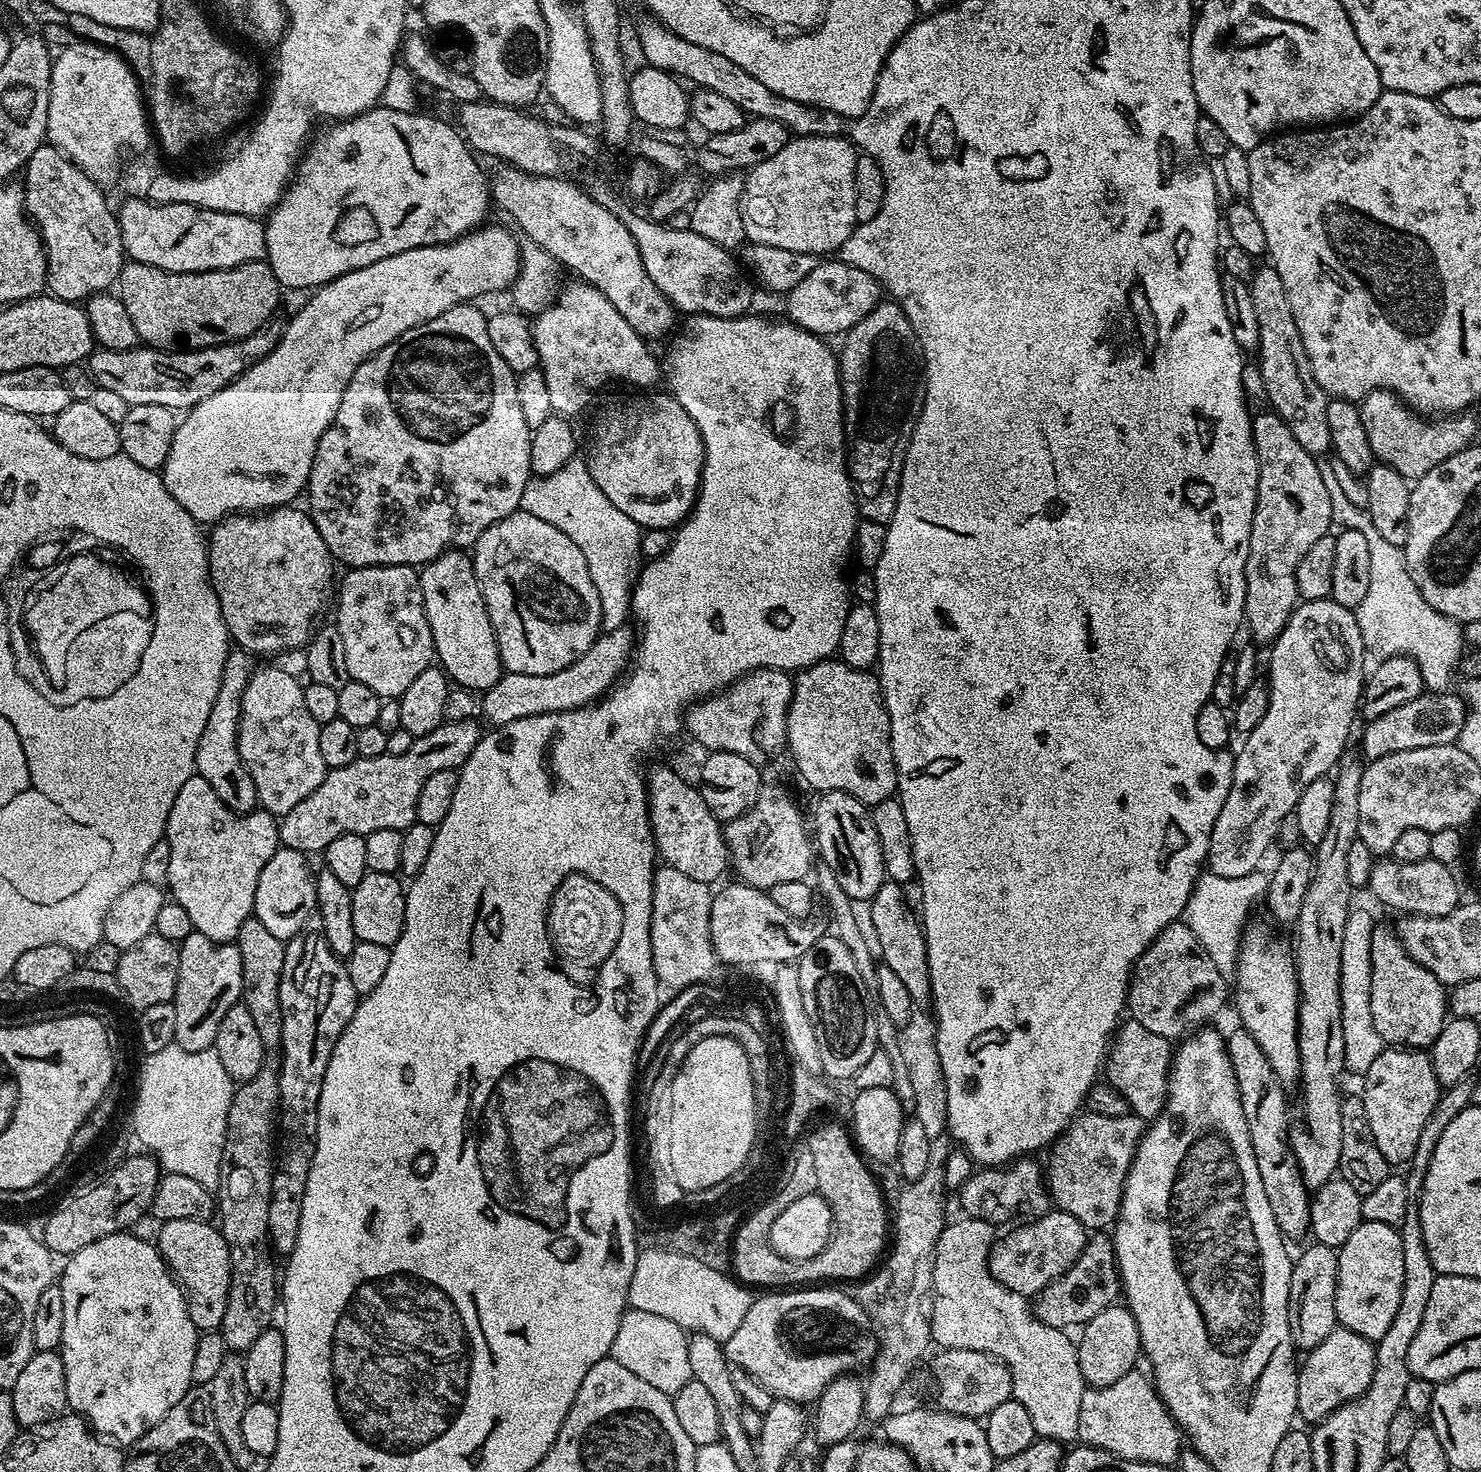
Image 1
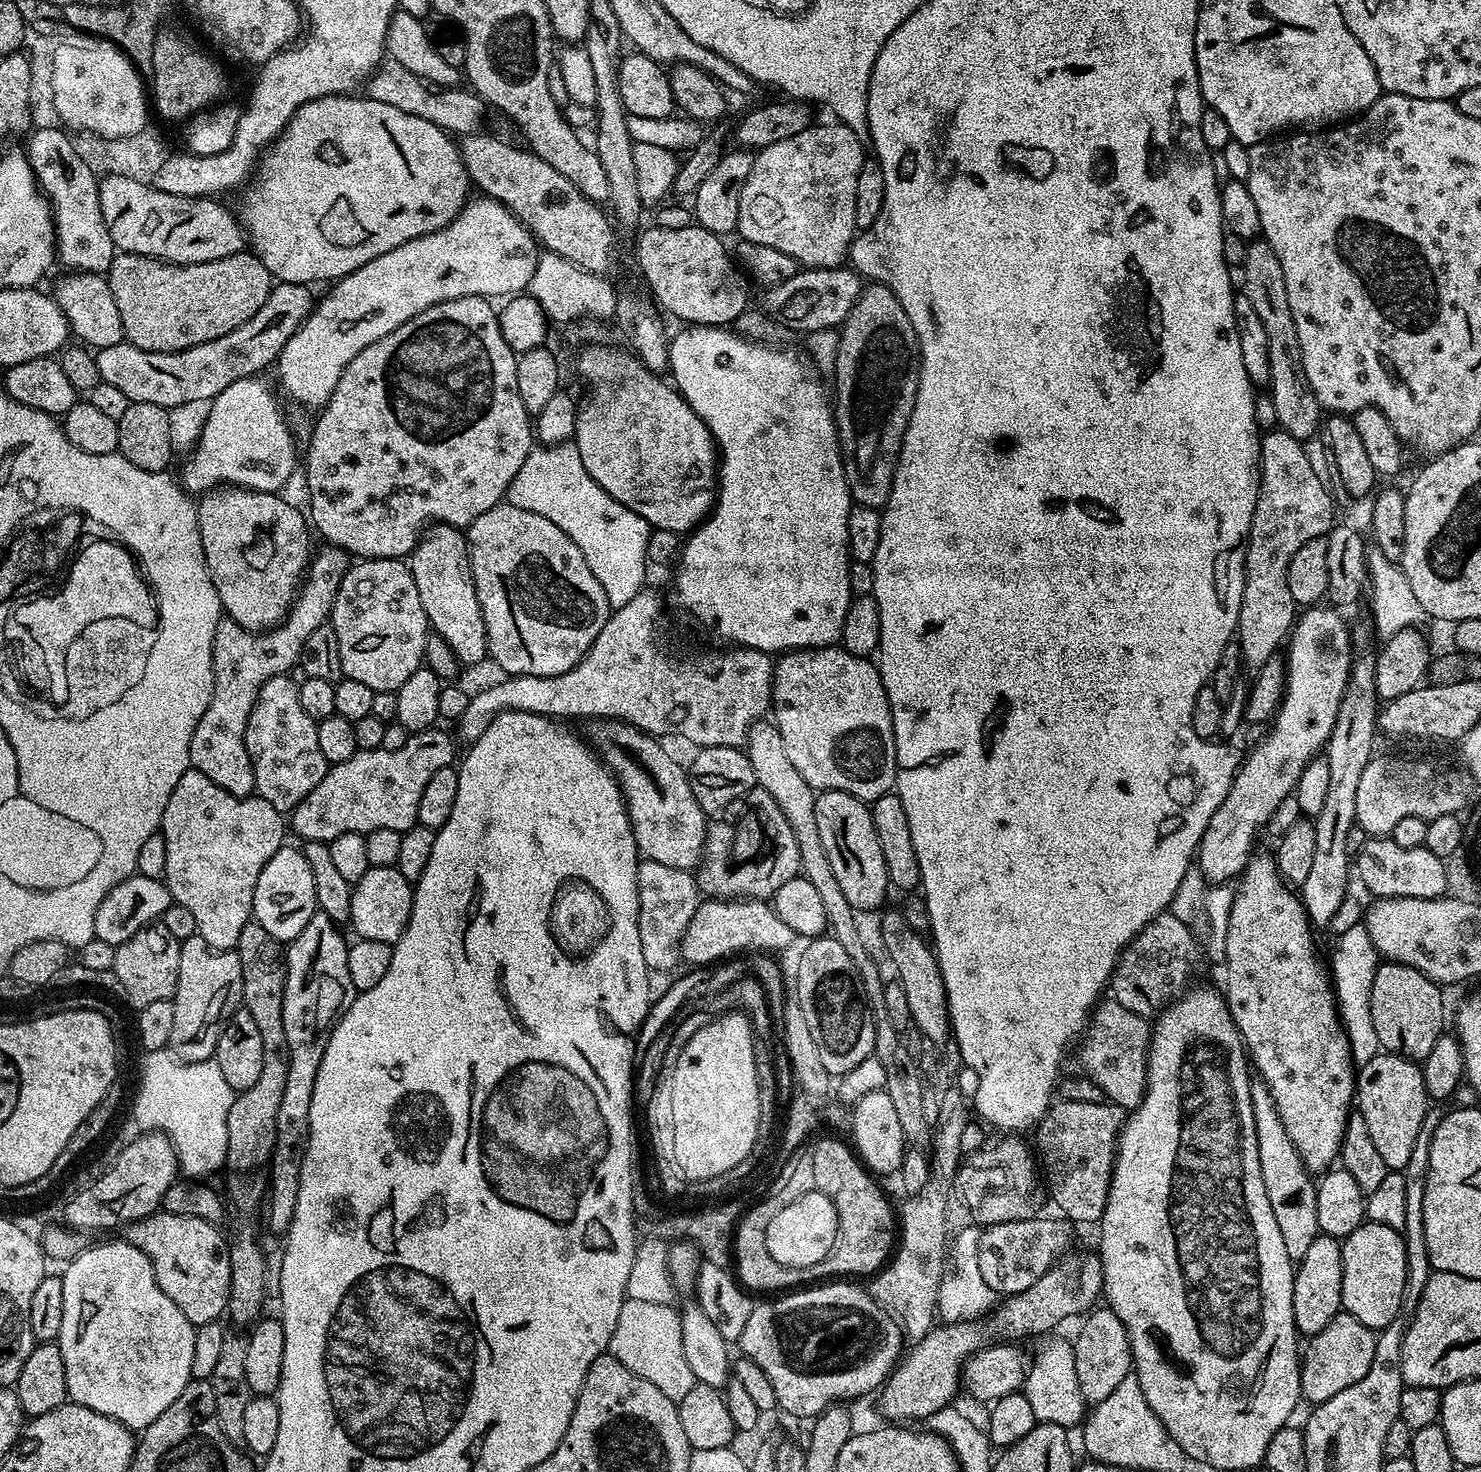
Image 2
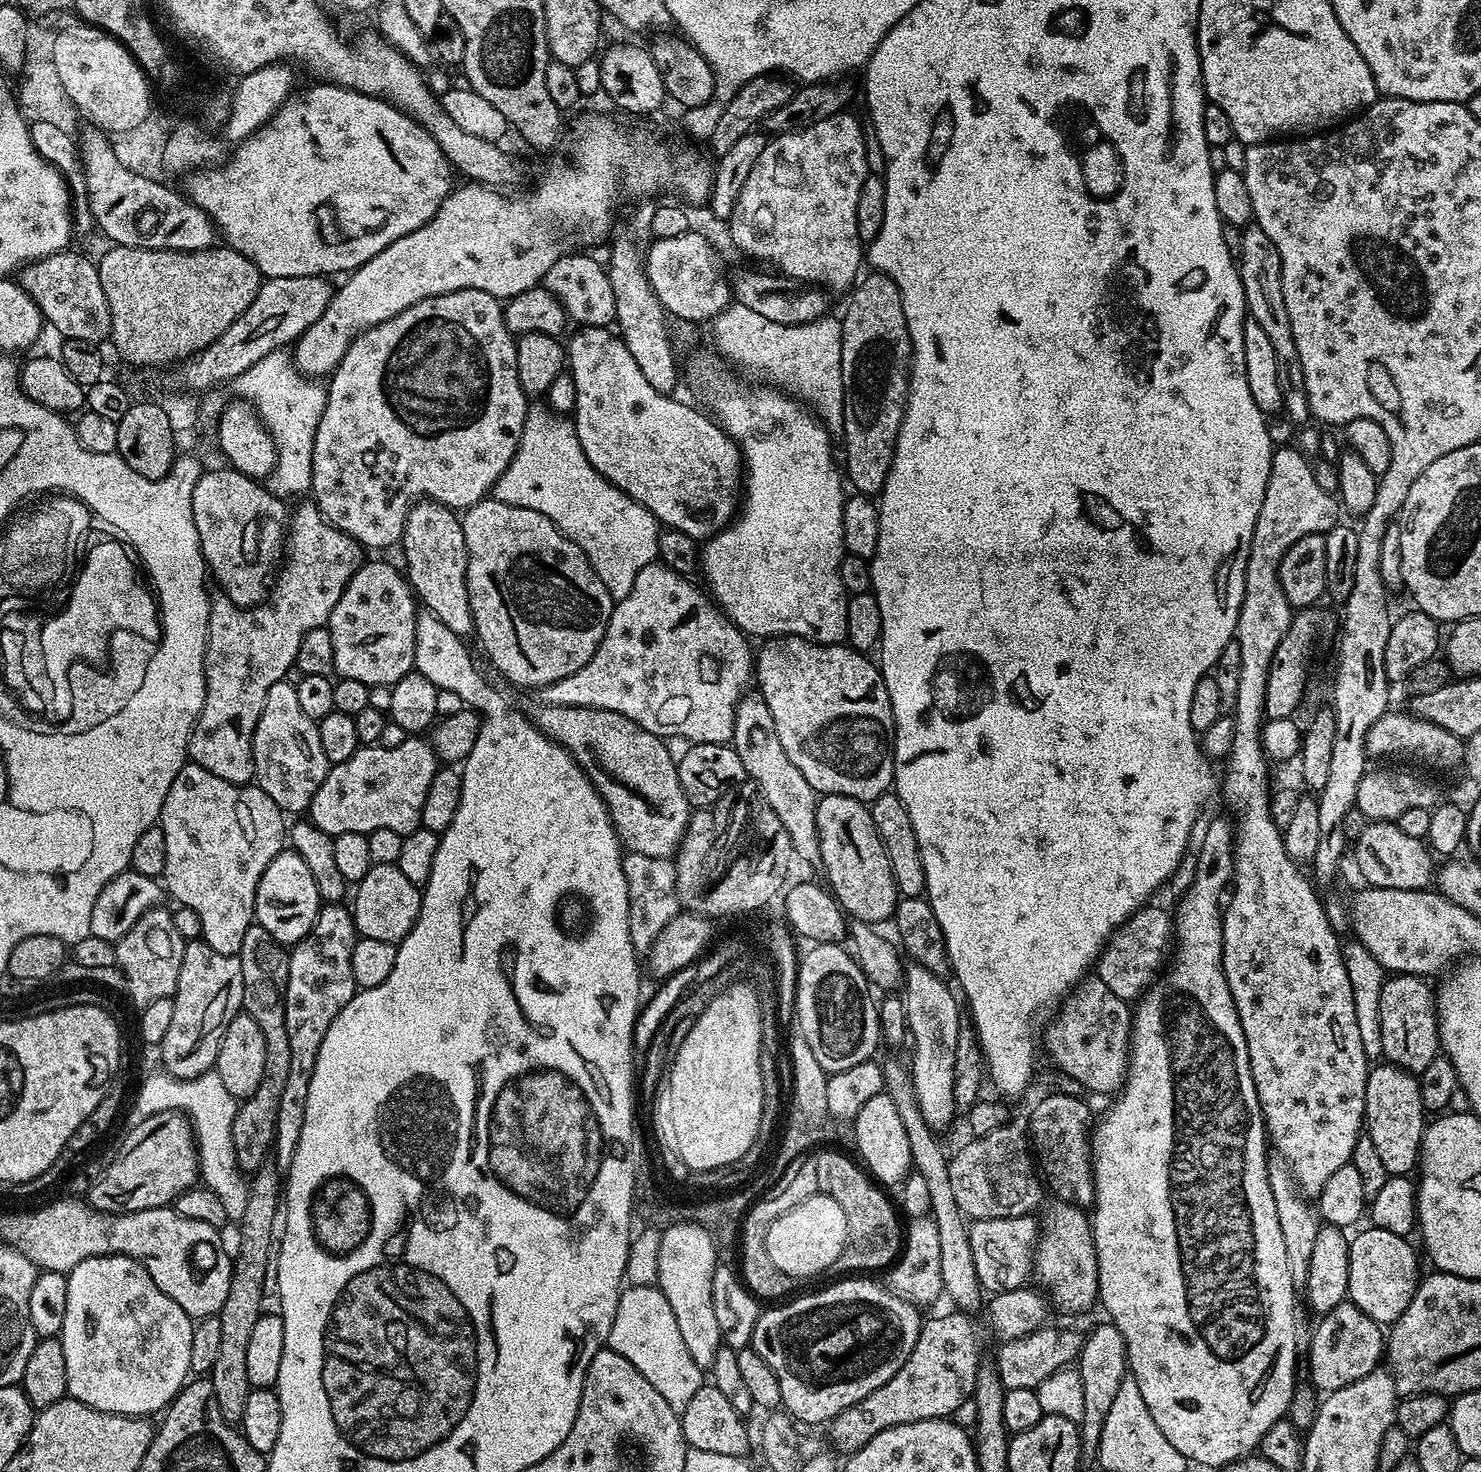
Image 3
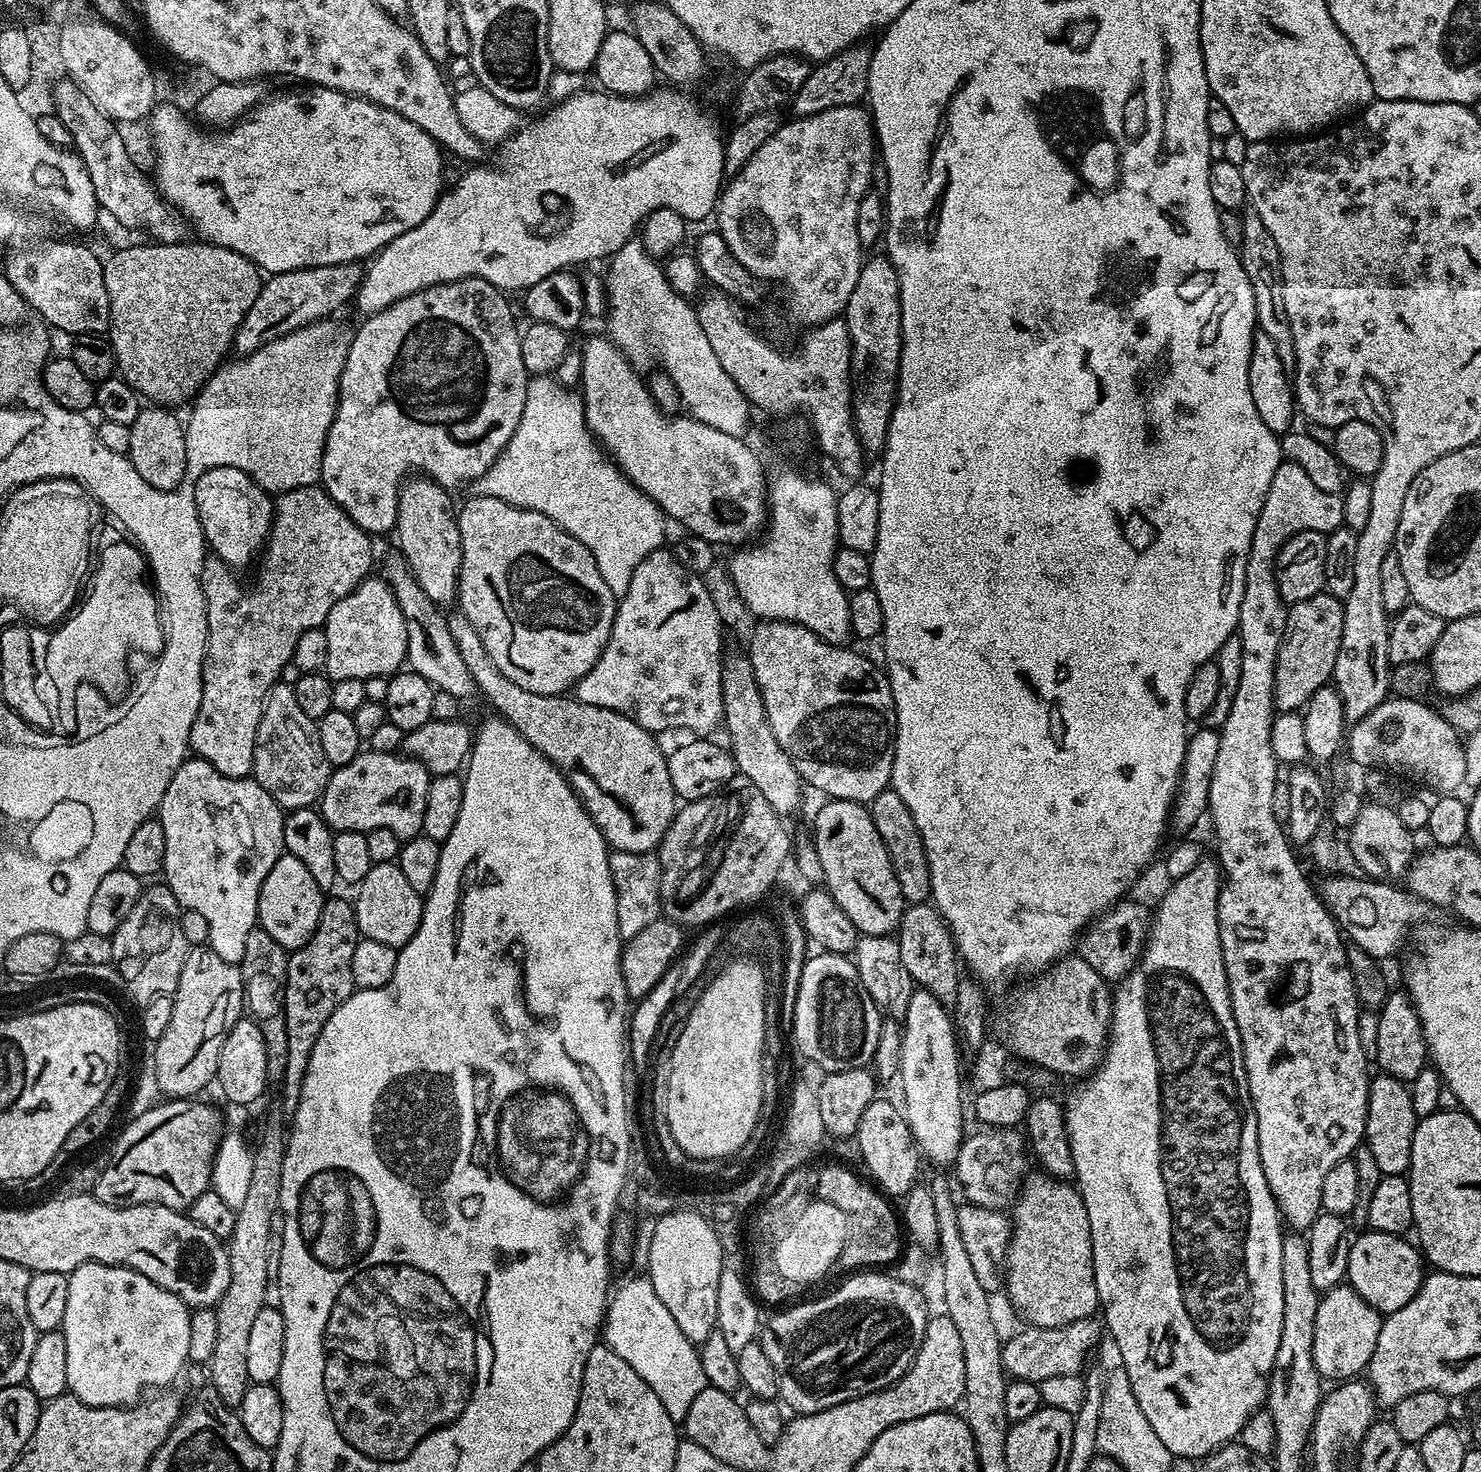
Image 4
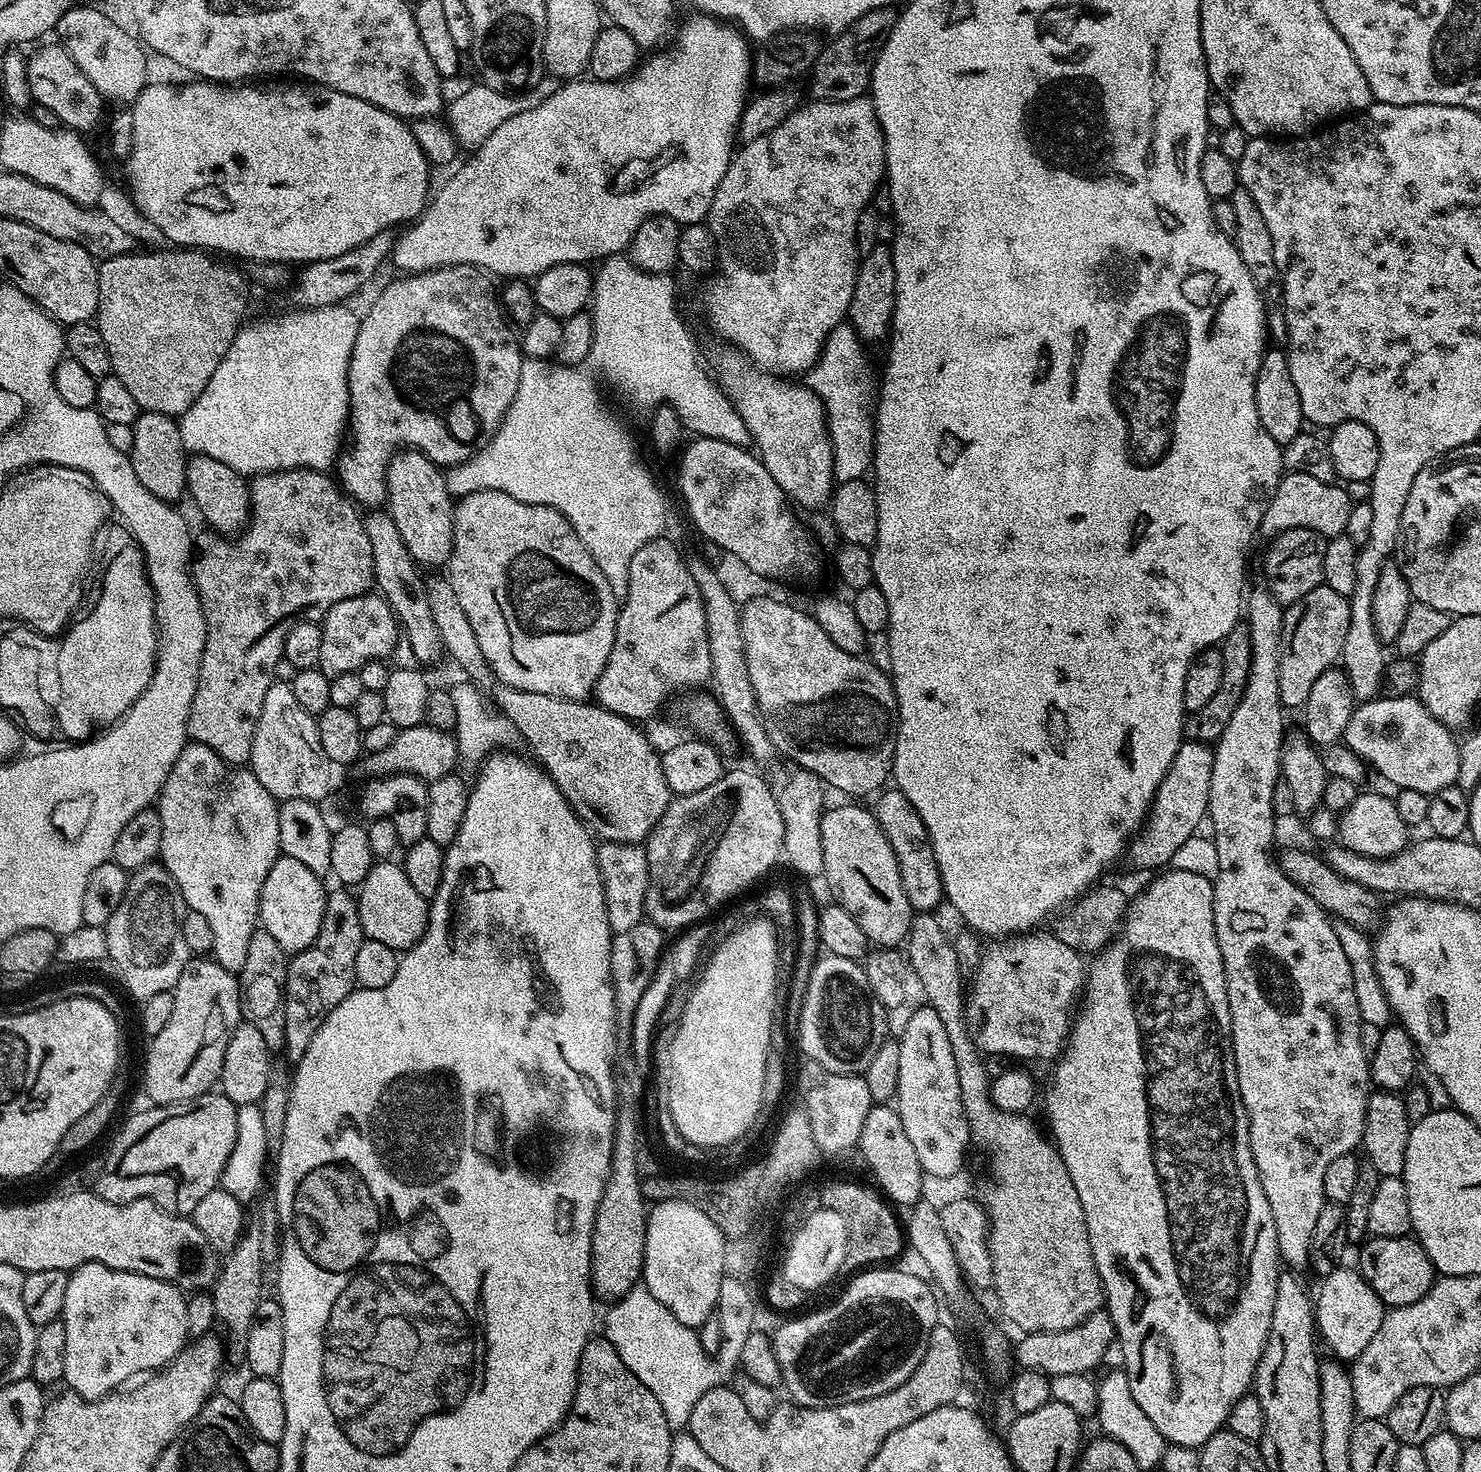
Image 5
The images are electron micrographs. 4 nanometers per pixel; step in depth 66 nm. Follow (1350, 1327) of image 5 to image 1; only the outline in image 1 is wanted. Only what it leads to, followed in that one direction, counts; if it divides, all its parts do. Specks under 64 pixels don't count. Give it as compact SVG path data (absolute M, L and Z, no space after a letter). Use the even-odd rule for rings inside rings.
M1336 1327L1305 1356L1308 1357L1305 1358L1304 1364L1302 1360L1296 1373L1296 1411L1301 1421L1309 1420L1309 1425L1312 1426L1326 1419L1334 1410L1338 1410L1338 1406L1361 1396L1366 1386L1370 1386L1370 1378L1374 1378L1376 1345L1373 1341L1362 1338L1362 1334L1354 1334L1354 1330L1349 1328Z

